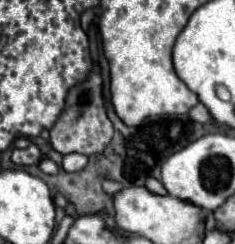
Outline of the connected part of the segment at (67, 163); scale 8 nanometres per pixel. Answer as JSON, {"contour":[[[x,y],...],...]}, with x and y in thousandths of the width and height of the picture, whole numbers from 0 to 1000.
{"contour":[[[302,623],[302,631],[277,631],[277,648],[268,648],[268,697],[277,705],[336,705],[345,689],[362,689],[370,664],[379,664],[379,648],[362,631]]]}

